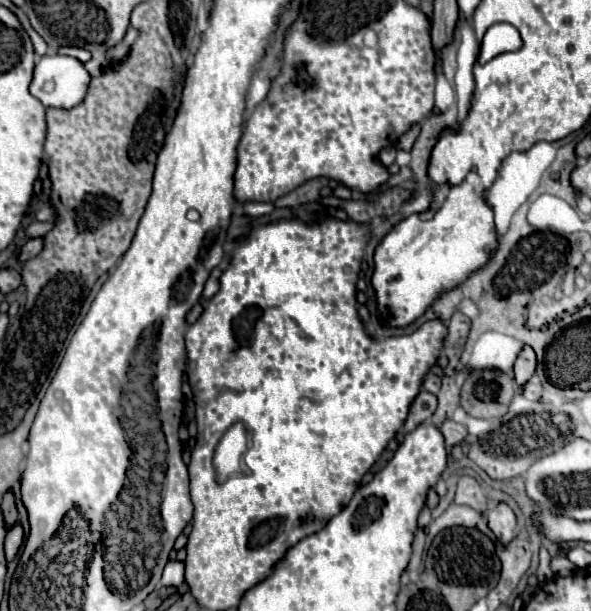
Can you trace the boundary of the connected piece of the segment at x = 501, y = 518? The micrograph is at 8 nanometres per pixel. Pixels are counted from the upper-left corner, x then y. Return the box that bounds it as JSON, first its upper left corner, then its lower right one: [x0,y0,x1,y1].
[487,503,517,543]

